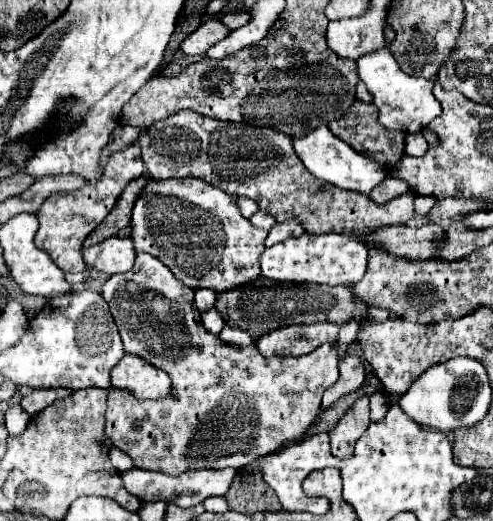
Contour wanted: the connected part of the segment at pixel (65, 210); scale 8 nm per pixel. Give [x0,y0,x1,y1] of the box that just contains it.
[34,145,144,273]

